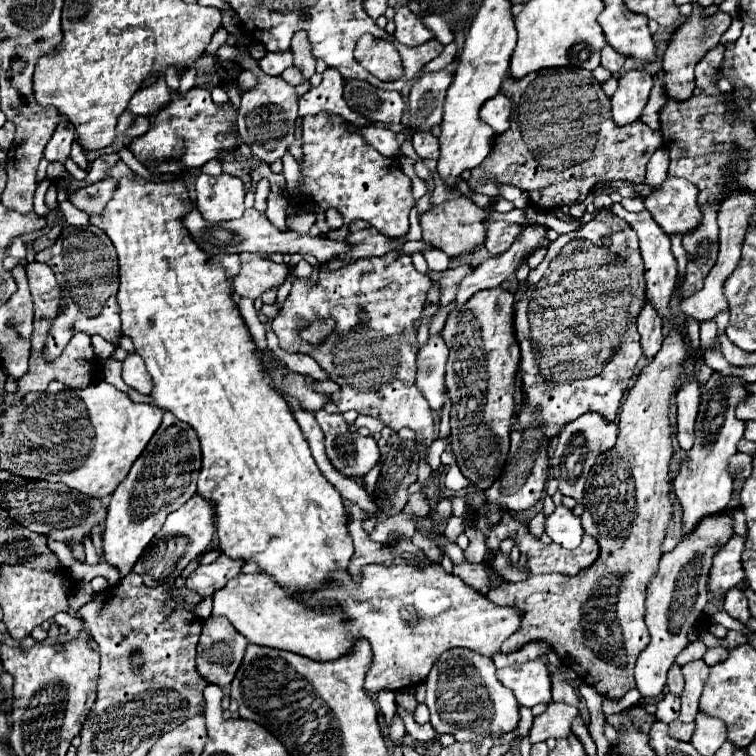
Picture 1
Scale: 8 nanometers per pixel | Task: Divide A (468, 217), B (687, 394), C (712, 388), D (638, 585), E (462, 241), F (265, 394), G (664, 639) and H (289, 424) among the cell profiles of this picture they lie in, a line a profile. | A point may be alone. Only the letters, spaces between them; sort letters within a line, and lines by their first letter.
A E
B
C
D
F H
G

